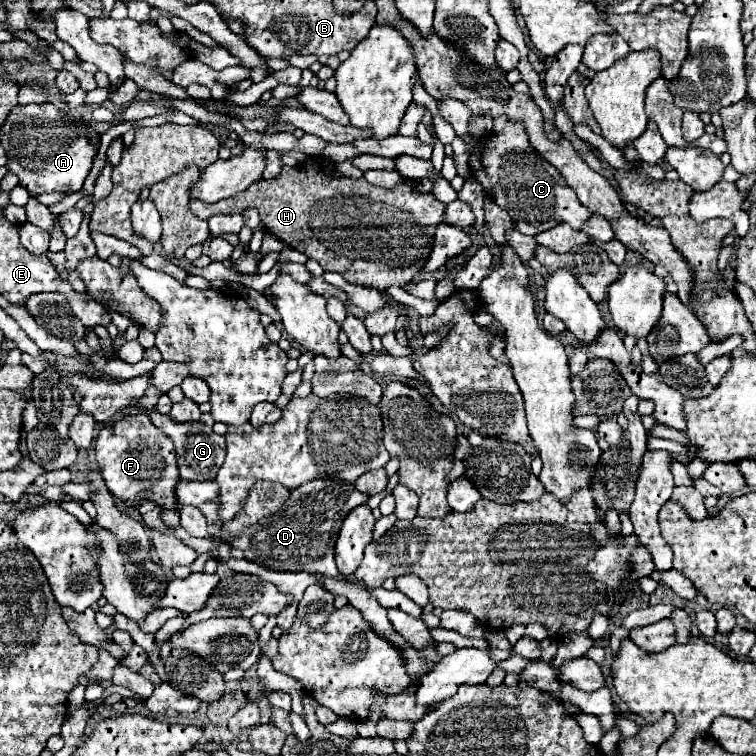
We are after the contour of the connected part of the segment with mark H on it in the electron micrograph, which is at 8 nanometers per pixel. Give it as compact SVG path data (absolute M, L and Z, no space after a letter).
M310 157L310 159L304 161L302 165L284 167L282 173L280 173L278 177L274 177L274 179L254 181L244 193L240 193L240 195L236 195L236 197L228 197L228 199L224 199L224 201L214 203L214 205L208 205L208 203L202 203L202 201L190 201L190 209L192 209L192 213L198 215L200 219L210 219L210 217L216 215L216 213L242 213L246 207L252 207L252 205L254 205L254 207L258 207L260 217L262 217L262 221L266 223L266 229L268 229L274 237L282 239L288 247L306 253L310 259L316 259L326 271L336 271L336 273L340 273L340 275L342 275L348 283L352 283L352 285L366 285L366 287L386 289L386 287L390 287L390 285L404 285L404 283L414 281L414 279L422 273L424 261L428 261L428 253L432 251L432 237L434 237L436 225L440 225L440 223L444 221L444 203L440 203L432 193L420 193L420 189L416 189L416 181L412 181L412 179L406 179L404 183L400 183L400 185L396 185L396 187L392 187L392 189L384 189L384 187L376 187L376 185L368 183L364 177L360 177L360 179L350 179L350 177L344 177L342 173L338 173L338 177L334 177L334 175L324 173L322 169L336 169L336 165L334 165L330 159L326 159L326 157Z

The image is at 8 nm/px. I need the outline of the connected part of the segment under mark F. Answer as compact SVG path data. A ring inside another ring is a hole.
M124 415L122 419L104 425L96 437L94 451L106 487L126 507L138 507L142 501L152 501L162 509L180 509L180 505L176 505L180 473L176 469L172 439L160 433L148 415Z

